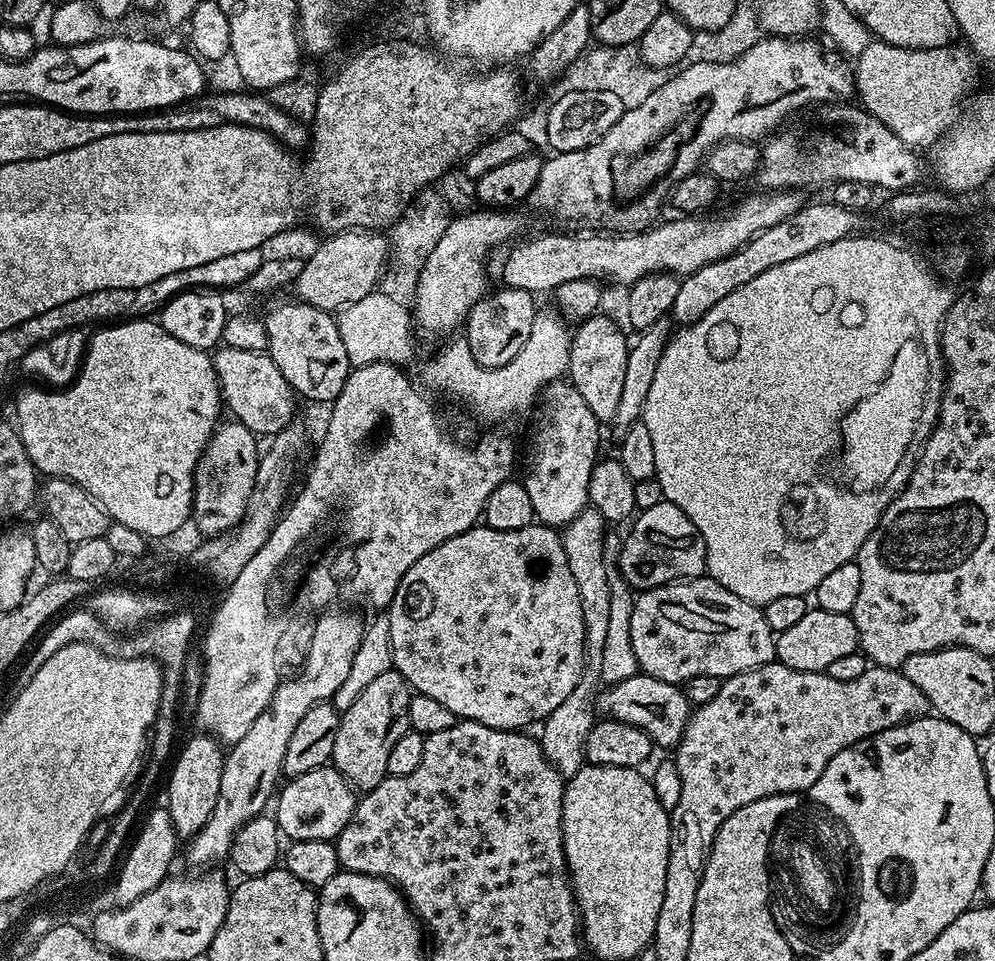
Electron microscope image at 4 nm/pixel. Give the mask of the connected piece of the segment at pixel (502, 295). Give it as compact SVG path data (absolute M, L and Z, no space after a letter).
M500 286L500 289L489 291L470 310L466 321L466 339L470 354L483 368L501 368L506 362L518 355L518 350L526 346L530 330L534 330L534 318L538 314L537 297L526 290Z

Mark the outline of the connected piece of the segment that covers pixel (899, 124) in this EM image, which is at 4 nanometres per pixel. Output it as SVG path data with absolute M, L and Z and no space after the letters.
M873 39L854 64L854 88L864 111L898 130L909 145L931 145L957 123L960 99L976 80L978 61L967 47L953 42L941 48L910 50Z

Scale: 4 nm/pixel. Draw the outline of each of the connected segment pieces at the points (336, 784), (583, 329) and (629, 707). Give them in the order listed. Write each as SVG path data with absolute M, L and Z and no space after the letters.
M331 766L306 770L306 774L298 774L287 781L288 785L279 789L274 800L276 812L274 819L281 833L289 841L294 840L331 840L350 822L356 809L358 799L348 779Z
M597 314L579 321L577 330L572 336L572 350L568 355L568 371L570 383L582 394L586 406L590 406L594 418L599 422L611 422L617 413L618 402L621 400L622 385L625 384L626 362L630 347L629 337L624 337L624 332L608 316Z
M643 674L628 677L624 681L605 687L595 697L594 704L599 711L600 708L604 711L601 713L605 717L626 722L630 726L638 726L652 739L657 749L668 748L668 750L675 749L679 744L688 725L688 718L694 711L681 685L662 682L658 678Z

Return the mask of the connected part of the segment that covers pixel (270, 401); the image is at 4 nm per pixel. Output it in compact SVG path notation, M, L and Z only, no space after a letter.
M221 347L221 352L214 356L216 377L220 383L220 395L233 417L242 426L249 428L260 438L271 438L280 433L297 415L297 397L292 387L282 378L282 370L274 366L267 351L240 350Z

